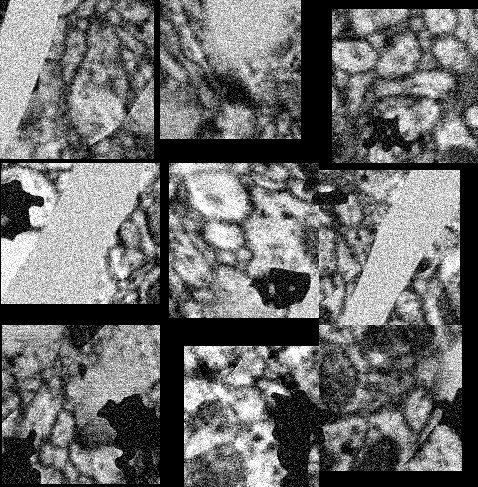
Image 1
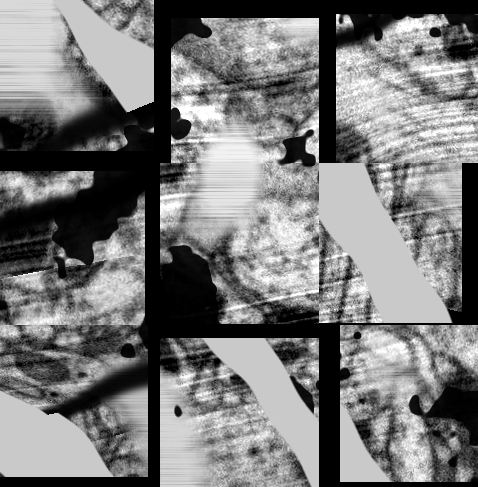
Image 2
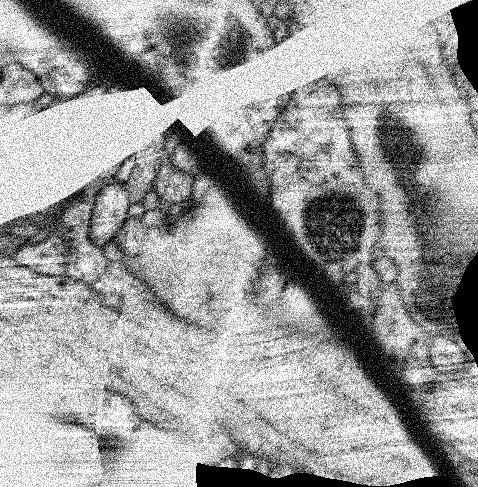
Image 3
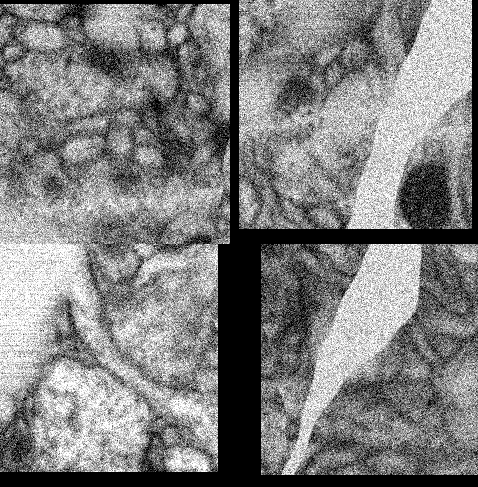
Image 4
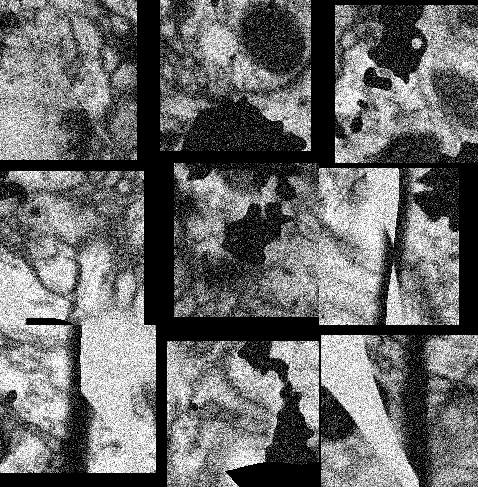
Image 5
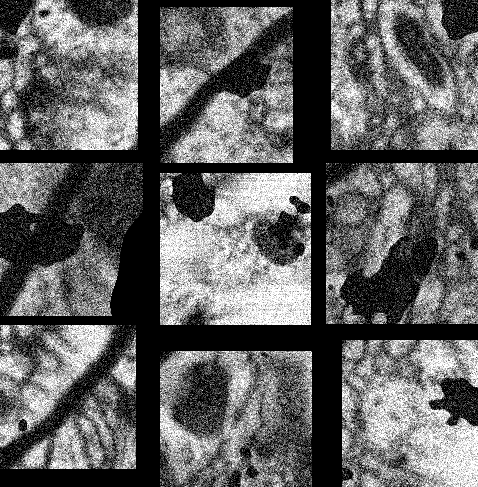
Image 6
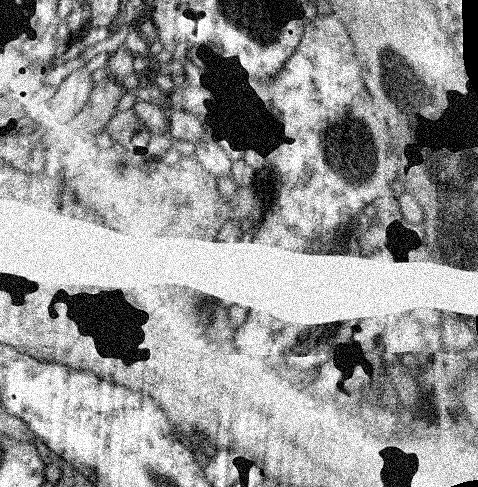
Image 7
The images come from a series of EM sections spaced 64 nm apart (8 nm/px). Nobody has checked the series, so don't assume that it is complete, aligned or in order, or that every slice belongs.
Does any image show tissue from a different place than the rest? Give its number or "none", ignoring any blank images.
1

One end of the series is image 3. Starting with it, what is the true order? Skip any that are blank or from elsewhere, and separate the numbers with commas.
3, 7, 5, 2, 6, 4

